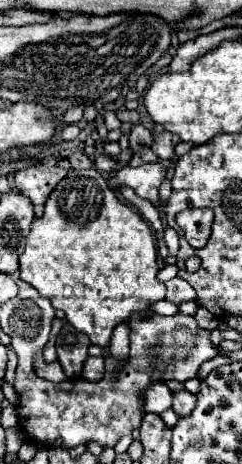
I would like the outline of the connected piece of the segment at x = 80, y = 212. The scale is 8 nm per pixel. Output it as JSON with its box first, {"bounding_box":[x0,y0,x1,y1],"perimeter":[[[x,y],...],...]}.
{"bounding_box":[19,169,165,347],"perimeter":[[[71,169],[51,191],[45,203],[43,217],[31,223],[25,251],[19,257],[19,277],[31,283],[43,297],[51,299],[55,309],[65,313],[65,319],[81,333],[85,333],[93,345],[105,347],[117,323],[127,321],[133,311],[147,313],[149,303],[165,299],[165,285],[157,281],[157,249],[151,227],[147,221],[119,201],[107,187],[103,173],[91,169]]]}

